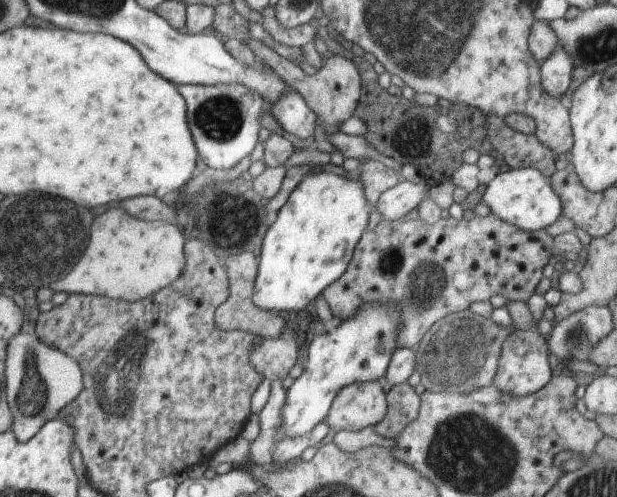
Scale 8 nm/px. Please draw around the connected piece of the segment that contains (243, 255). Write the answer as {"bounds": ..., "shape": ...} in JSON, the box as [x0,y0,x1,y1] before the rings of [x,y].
{"bounds":[214,252,287,338],"shape":[[[241,252],[236,256],[229,256],[223,262],[228,275],[230,294],[225,303],[222,303],[214,313],[214,323],[220,330],[241,330],[261,338],[275,338],[281,336],[287,323],[281,313],[267,311],[253,303],[252,295],[254,281],[258,272],[258,258],[252,252]]]}

